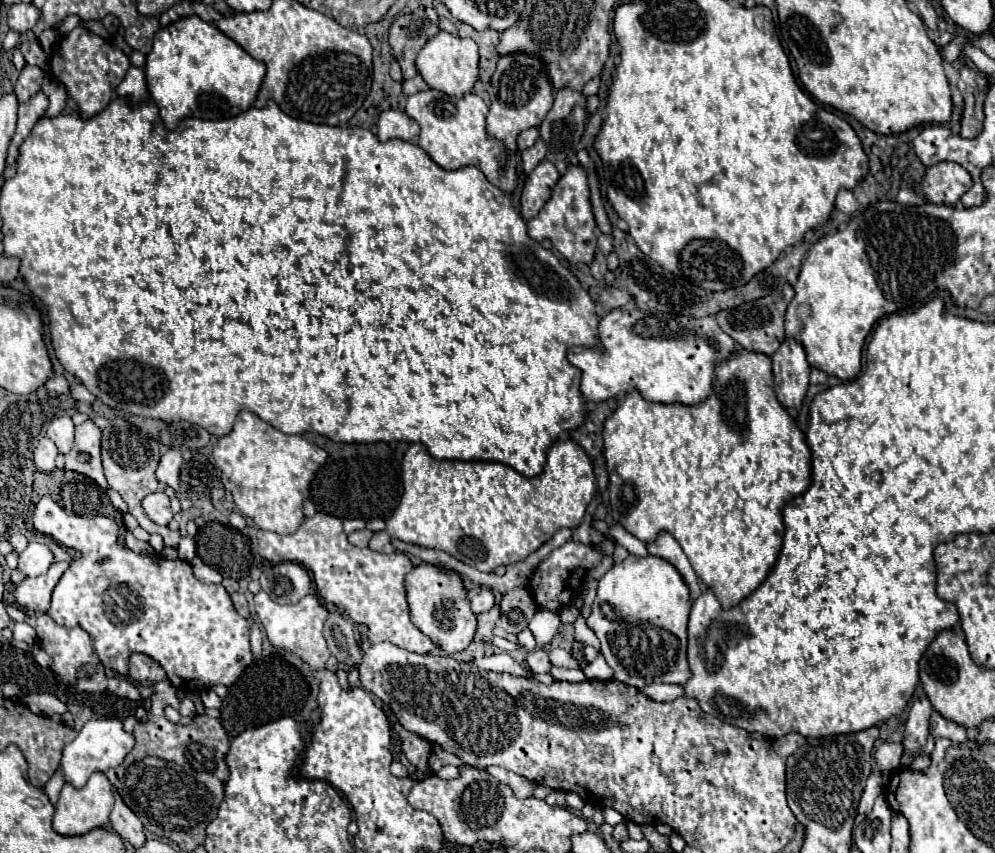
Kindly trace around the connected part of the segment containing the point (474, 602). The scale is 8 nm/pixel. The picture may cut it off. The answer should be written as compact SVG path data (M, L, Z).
M477 586L477 588L469 590L469 600L471 600L471 608L475 614L487 612L495 604L495 596L493 596L491 588L487 588L487 586Z

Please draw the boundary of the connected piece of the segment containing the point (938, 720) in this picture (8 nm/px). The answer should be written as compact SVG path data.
M939 712L931 714L931 728L929 730L935 738L943 736L943 738L949 738L953 742L963 742L967 738L967 728L965 726L943 718Z

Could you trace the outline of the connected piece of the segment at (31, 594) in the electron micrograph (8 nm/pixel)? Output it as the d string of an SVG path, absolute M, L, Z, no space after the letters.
M53 562L51 568L37 578L25 578L17 588L15 588L15 600L17 604L33 614L33 612L47 612L49 610L49 600L55 584L63 576L63 572L69 568L67 562Z

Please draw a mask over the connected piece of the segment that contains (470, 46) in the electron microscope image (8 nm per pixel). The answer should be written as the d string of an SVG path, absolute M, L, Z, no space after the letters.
M439 30L429 42L421 48L417 56L417 70L423 76L423 80L449 96L461 96L473 90L473 84L477 82L477 44L471 38L459 38L457 34L449 34L445 30Z

